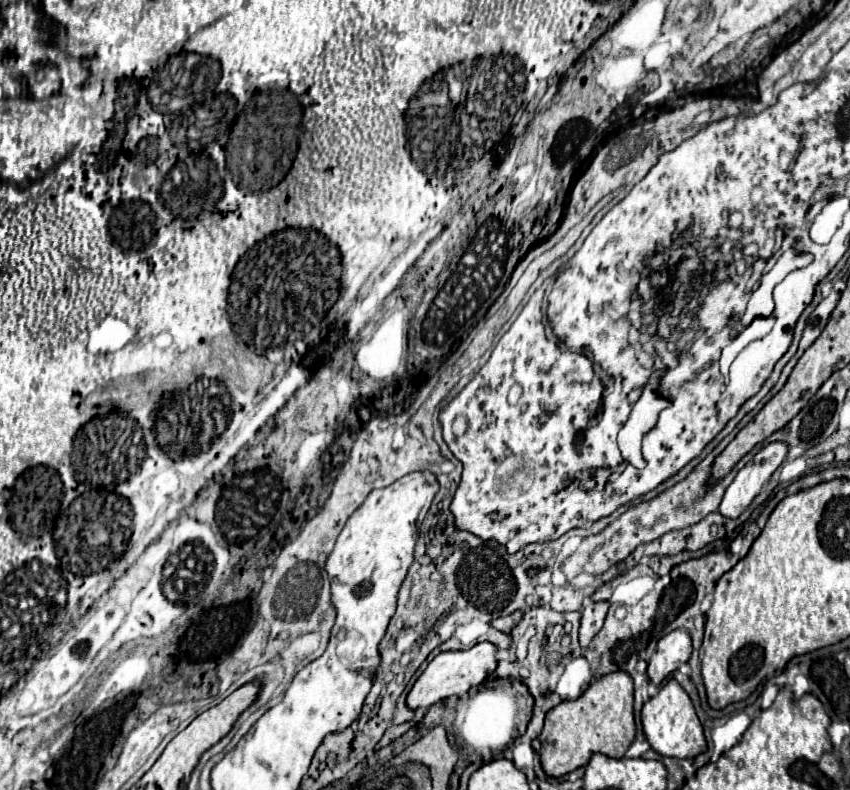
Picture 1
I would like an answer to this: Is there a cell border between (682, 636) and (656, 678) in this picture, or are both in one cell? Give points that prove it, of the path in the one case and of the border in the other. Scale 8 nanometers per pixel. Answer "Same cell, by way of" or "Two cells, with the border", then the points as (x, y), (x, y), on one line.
Same cell, by way of (664, 671)

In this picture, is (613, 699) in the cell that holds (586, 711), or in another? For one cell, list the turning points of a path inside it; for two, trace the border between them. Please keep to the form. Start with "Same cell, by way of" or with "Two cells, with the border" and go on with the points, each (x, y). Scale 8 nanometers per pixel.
Same cell, by way of (601, 707)

